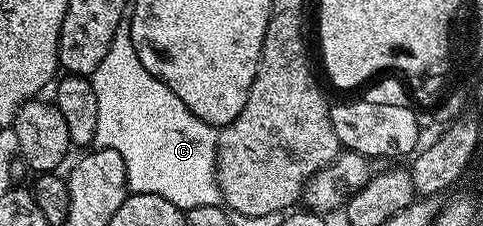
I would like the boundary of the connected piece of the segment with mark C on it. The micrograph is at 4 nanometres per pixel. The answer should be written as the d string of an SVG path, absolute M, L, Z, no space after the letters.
M122 23L112 38L112 46L108 46L108 54L96 66L92 83L96 90L96 138L94 144L100 148L111 148L124 158L126 171L126 187L130 192L140 194L160 194L160 198L168 198L172 206L189 210L196 206L216 206L222 204L222 191L218 185L218 133L213 124L204 122L192 114L172 94L172 90L160 78L156 78L140 62L140 54L136 54L136 46L130 37L129 23Z

